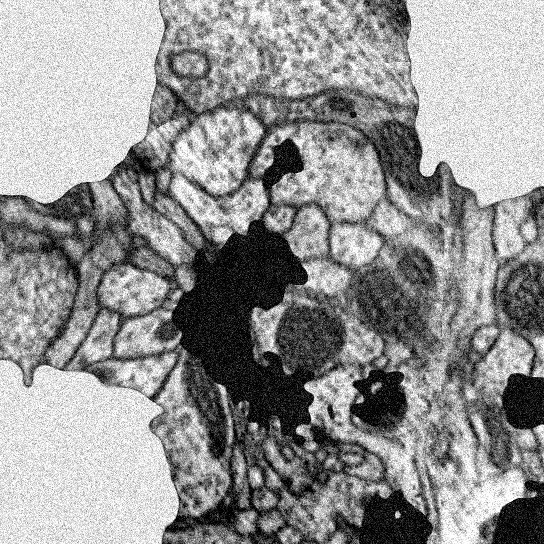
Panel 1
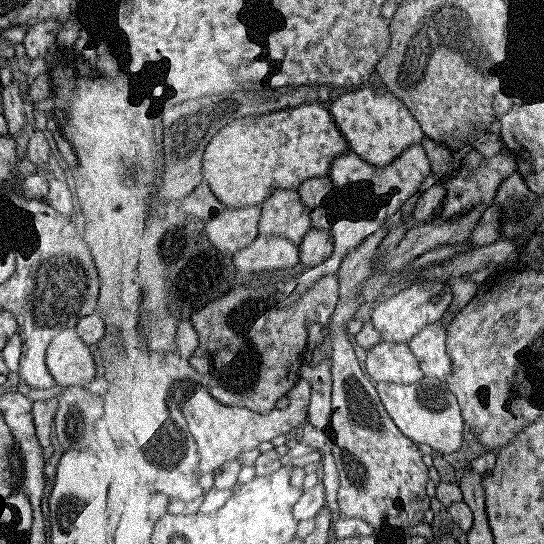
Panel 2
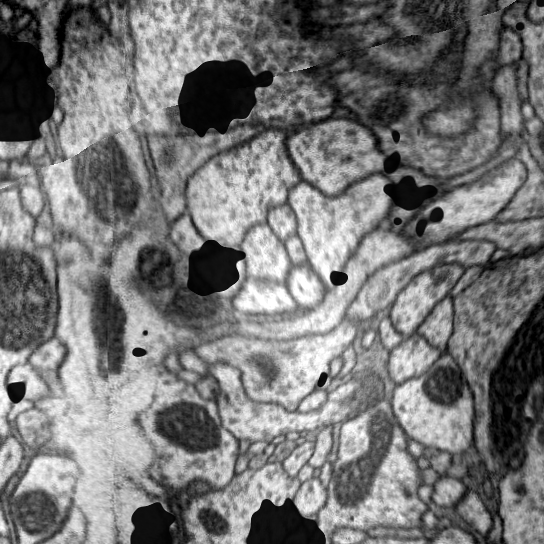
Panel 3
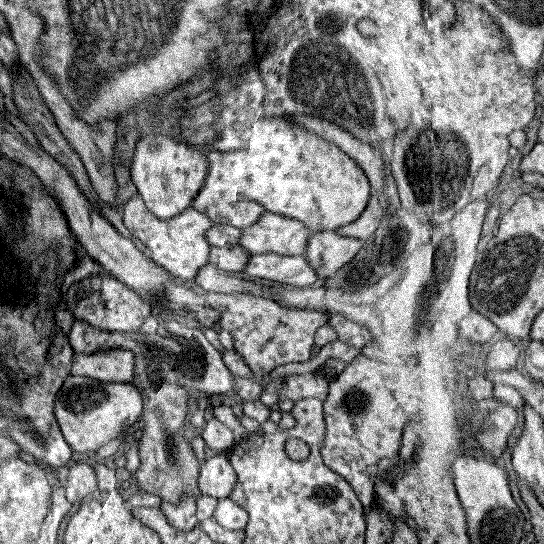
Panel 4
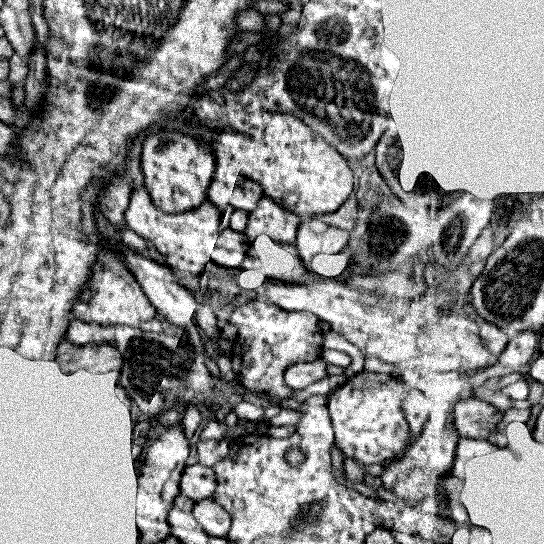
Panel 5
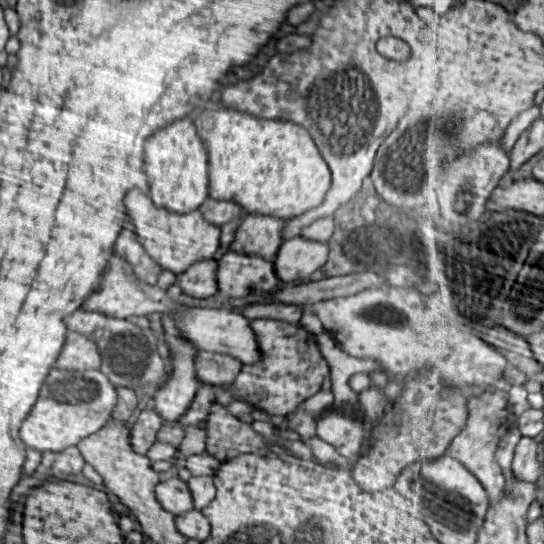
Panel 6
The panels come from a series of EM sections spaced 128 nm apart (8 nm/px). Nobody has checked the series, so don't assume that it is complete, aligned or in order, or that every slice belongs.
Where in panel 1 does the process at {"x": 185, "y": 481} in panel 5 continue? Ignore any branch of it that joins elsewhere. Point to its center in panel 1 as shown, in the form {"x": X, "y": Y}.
{"x": 264, "y": 501}

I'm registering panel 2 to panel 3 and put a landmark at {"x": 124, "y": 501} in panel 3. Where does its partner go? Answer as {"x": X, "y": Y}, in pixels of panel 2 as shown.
{"x": 111, "y": 527}

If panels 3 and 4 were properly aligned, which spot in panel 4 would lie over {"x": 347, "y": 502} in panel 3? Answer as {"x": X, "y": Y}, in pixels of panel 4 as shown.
{"x": 188, "y": 483}

